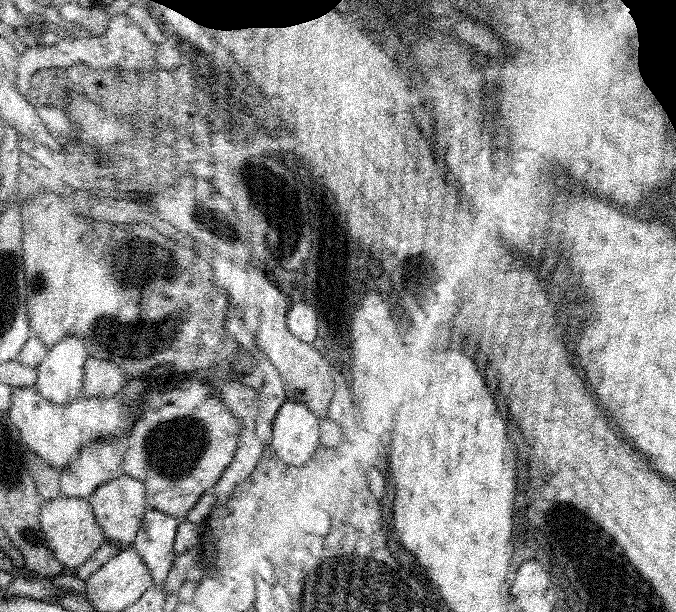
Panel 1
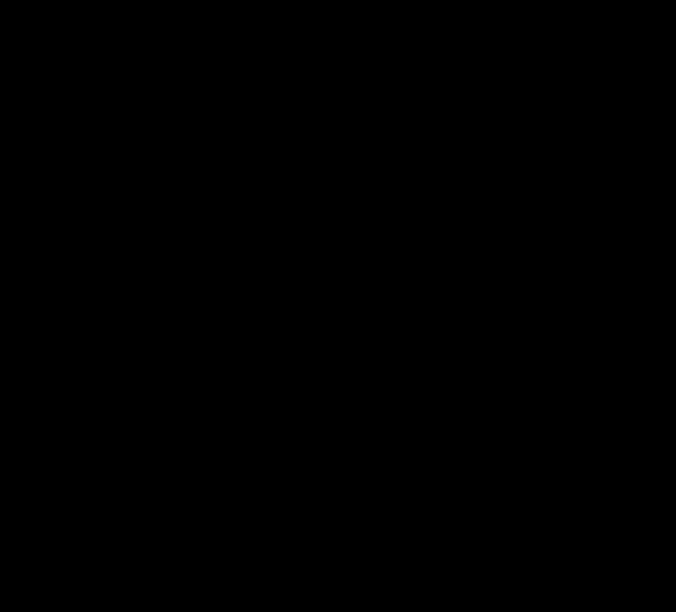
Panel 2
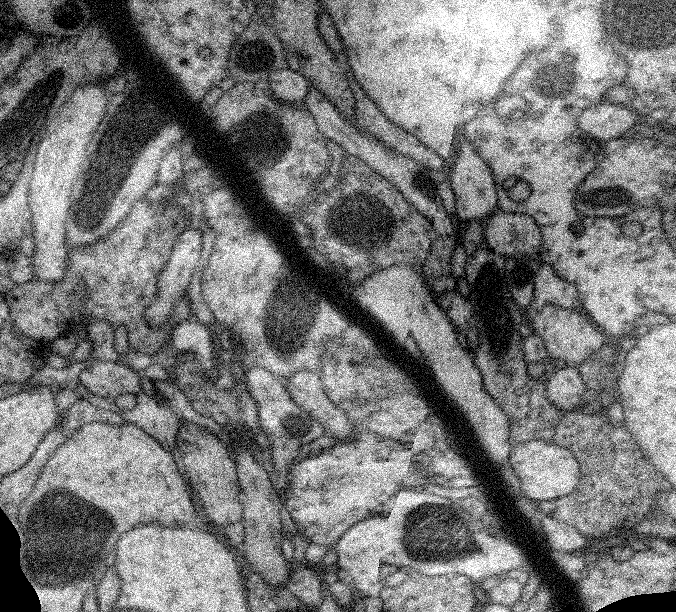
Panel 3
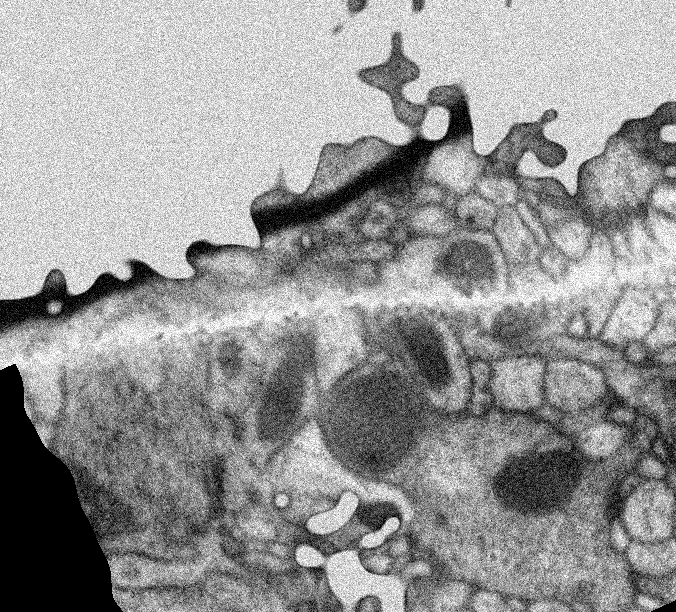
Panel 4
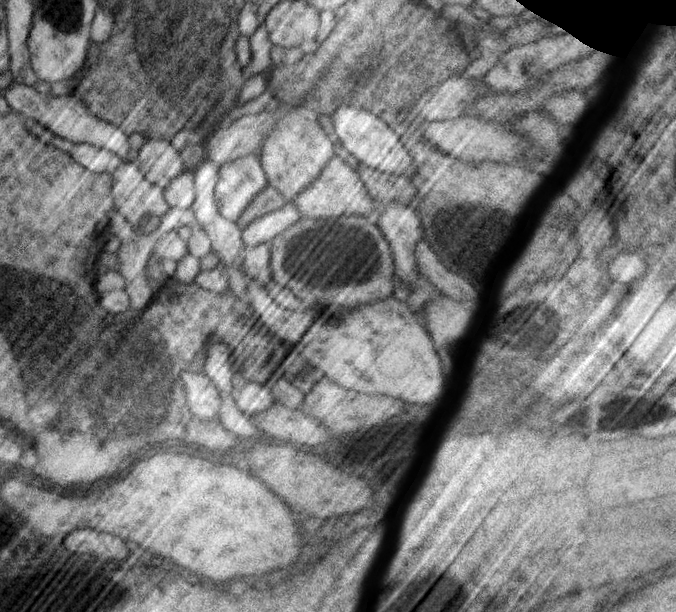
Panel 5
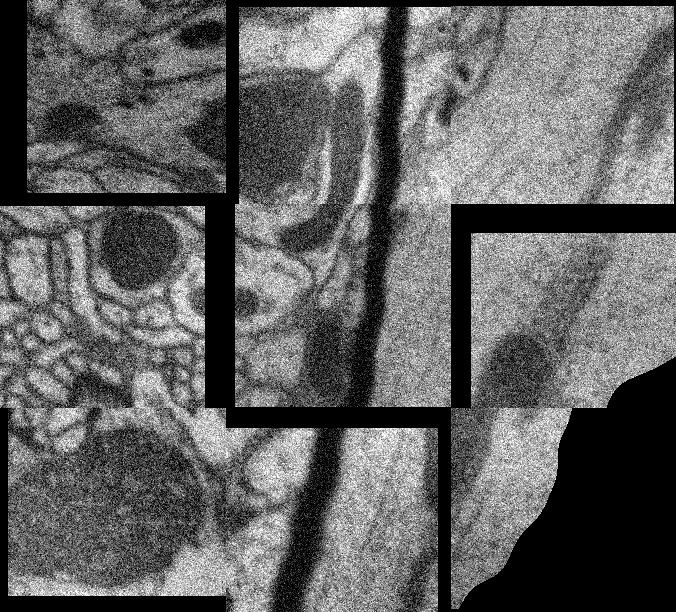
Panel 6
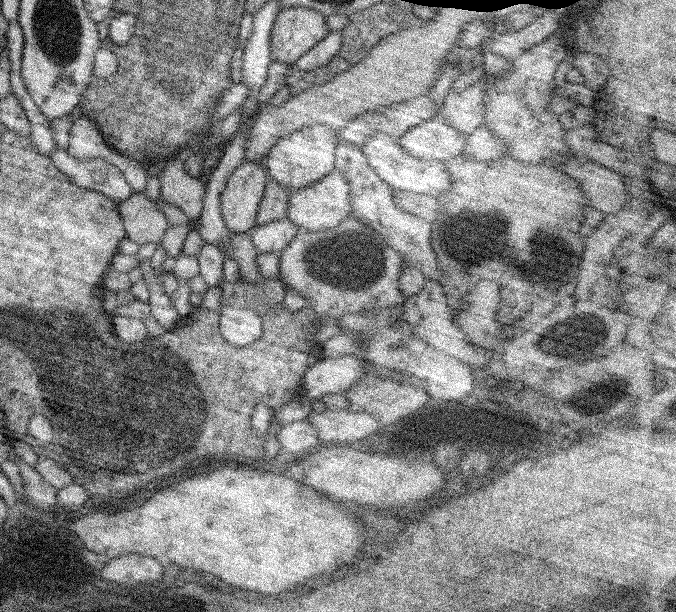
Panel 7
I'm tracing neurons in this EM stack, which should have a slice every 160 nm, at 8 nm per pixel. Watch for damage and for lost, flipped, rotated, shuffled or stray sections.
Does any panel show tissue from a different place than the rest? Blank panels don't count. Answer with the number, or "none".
3

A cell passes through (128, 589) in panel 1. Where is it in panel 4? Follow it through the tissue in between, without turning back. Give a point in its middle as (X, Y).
(636, 310)

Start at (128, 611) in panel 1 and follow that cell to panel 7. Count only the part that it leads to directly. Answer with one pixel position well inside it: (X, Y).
(176, 187)

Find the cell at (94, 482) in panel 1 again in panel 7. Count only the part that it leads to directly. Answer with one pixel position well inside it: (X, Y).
(371, 198)

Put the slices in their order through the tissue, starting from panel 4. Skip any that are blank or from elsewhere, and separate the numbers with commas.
4, 6, 5, 7, 1

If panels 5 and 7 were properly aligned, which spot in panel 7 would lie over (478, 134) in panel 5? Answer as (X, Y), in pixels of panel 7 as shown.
(471, 130)

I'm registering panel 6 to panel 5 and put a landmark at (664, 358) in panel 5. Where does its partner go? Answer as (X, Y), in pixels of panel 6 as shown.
(450, 17)

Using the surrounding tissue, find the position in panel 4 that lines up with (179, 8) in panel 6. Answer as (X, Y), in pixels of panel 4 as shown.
(386, 555)

